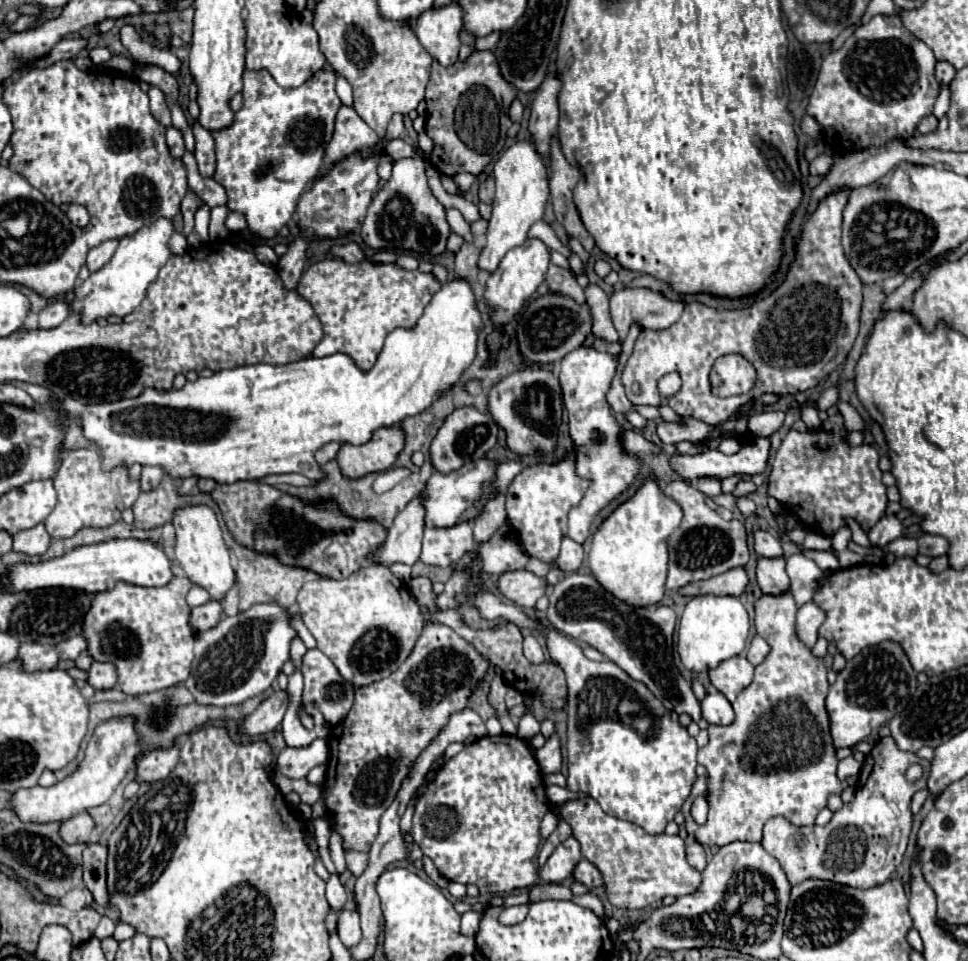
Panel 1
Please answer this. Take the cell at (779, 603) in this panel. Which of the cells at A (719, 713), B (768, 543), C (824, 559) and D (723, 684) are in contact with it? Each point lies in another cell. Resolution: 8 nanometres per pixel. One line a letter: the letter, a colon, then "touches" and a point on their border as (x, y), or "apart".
A: touches (730, 722)
B: apart
C: apart
D: touches (747, 685)

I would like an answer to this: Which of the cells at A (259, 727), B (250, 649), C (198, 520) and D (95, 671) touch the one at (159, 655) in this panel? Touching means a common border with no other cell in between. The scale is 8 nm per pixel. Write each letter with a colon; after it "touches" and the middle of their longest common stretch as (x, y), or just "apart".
A: apart
B: touches (193, 658)
C: touches (187, 577)
D: touches (113, 664)

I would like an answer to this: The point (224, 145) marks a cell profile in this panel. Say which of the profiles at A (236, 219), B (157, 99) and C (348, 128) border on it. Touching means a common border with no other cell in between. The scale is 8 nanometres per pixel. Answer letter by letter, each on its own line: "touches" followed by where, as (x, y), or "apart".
A: touches (244, 217)
B: apart
C: touches (332, 137)

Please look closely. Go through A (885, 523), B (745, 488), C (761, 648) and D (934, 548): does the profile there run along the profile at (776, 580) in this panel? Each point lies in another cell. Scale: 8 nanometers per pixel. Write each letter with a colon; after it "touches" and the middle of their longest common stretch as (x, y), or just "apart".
A: apart
B: apart
C: apart
D: apart

